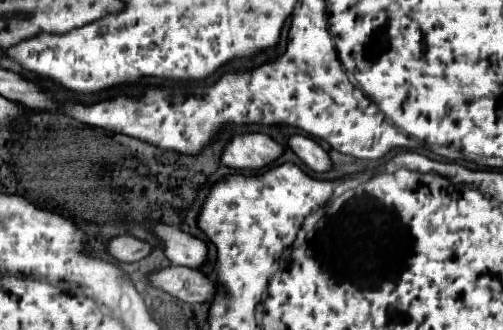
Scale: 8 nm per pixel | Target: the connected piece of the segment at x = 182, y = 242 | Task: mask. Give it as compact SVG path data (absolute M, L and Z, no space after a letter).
M156 224L154 234L162 240L162 250L172 264L200 268L208 262L208 246L204 240L166 224Z

